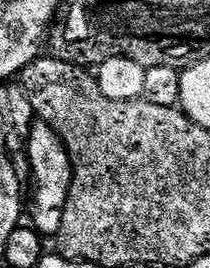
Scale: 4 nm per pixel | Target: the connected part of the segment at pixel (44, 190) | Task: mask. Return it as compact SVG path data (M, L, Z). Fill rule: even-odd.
M37 121L27 136L27 154L28 174L33 177L33 196L27 199L28 222L43 237L55 237L59 233L59 225L63 225L63 209L67 209L67 197L71 193L73 166L69 160L69 151L55 129Z

